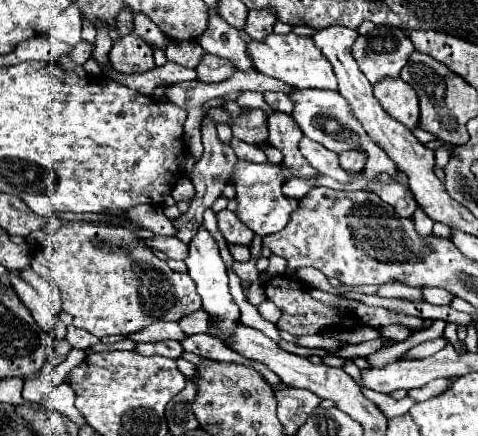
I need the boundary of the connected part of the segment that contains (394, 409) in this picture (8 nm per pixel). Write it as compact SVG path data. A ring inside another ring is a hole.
M363 389L367 393L367 397L371 397L371 401L375 401L375 405L379 405L379 409L383 409L383 413L391 419L391 417L397 417L397 415L403 415L407 413L417 401L411 399L409 395L403 397L403 399L393 399L391 395L383 395L383 393L375 393L371 389Z

